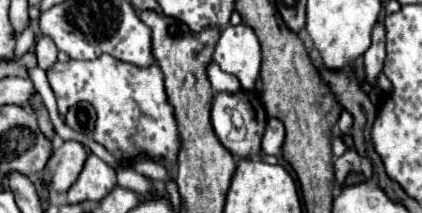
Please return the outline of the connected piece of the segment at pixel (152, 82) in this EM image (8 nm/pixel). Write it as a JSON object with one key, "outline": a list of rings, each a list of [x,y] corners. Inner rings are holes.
{"outline":[[[101,55],[93,61],[55,63],[47,69],[49,85],[57,97],[59,111],[67,111],[79,101],[89,101],[97,111],[97,127],[93,139],[101,143],[117,159],[131,159],[145,153],[153,159],[163,157],[165,167],[173,167],[179,151],[179,133],[173,107],[167,103],[163,73],[157,65],[137,67]]]}

